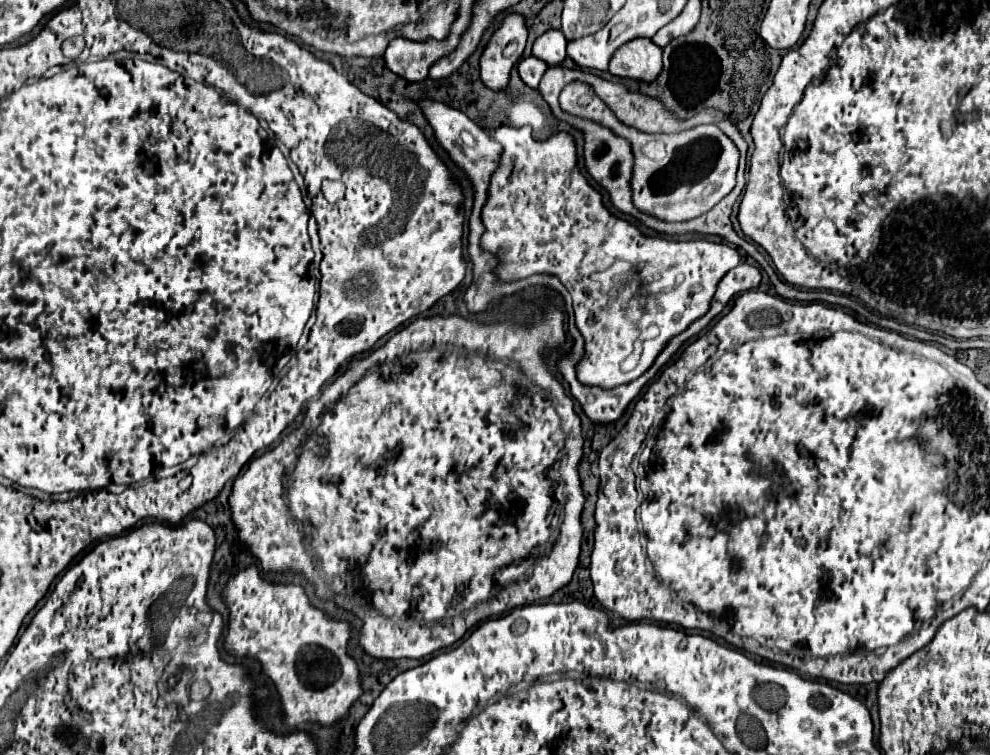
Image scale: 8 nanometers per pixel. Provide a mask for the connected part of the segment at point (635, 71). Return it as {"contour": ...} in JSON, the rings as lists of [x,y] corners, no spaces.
{"contour":[[[635,38],[619,48],[611,62],[609,72],[619,78],[635,78],[651,82],[661,72],[663,48],[651,38]]]}

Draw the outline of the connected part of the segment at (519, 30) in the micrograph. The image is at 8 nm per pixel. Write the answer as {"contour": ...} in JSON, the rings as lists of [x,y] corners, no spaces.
{"contour":[[[509,12],[493,32],[481,54],[481,80],[489,88],[505,88],[511,68],[519,62],[527,42],[527,20],[523,14]]]}

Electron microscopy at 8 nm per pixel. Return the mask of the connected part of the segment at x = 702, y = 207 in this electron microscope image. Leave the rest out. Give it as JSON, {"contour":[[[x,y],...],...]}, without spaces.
{"contour":[[[587,82],[567,84],[559,96],[559,104],[565,112],[591,118],[611,128],[615,134],[631,140],[635,152],[635,176],[631,180],[635,206],[661,220],[679,222],[701,216],[735,186],[739,150],[733,140],[725,136],[715,124],[701,124],[673,134],[641,132],[617,120],[611,108],[591,90]]]}

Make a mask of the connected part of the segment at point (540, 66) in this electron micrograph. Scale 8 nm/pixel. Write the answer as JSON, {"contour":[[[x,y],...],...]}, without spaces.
{"contour":[[[529,56],[529,58],[523,58],[517,68],[519,68],[521,80],[523,80],[527,86],[537,88],[539,82],[541,82],[541,76],[543,76],[545,70],[547,70],[547,64],[545,64],[543,60],[537,60],[535,56]]]}

